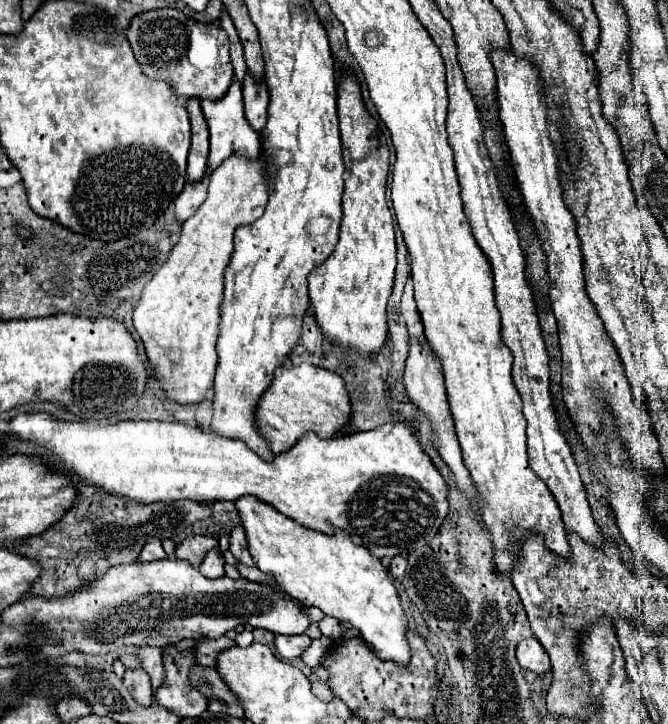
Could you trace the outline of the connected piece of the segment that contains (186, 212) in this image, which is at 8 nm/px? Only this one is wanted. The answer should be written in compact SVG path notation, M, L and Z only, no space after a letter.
M207 176L205 180L201 180L201 184L187 184L181 192L181 196L177 196L175 200L175 218L179 224L183 224L187 218L191 218L197 208L201 206L201 202L207 196Z

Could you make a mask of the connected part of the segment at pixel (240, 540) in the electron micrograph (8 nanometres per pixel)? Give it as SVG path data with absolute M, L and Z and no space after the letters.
M237 524L237 526L233 528L233 532L231 532L231 548L229 548L229 550L233 552L233 556L235 556L237 560L241 560L241 562L247 564L247 566L253 566L253 558L251 558L251 554L249 554L247 538L245 538L245 532L243 532L243 526L241 526L241 524Z

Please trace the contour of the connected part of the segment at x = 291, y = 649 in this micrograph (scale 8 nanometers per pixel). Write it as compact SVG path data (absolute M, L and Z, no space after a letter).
M277 634L275 636L275 648L277 648L277 652L285 660L291 660L291 658L301 656L301 652L309 644L311 644L311 638L307 634L295 634L295 636L281 636L281 634Z

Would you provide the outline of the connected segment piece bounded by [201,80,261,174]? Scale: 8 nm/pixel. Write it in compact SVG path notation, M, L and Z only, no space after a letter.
M235 80L227 94L219 100L203 100L201 102L201 110L205 114L205 120L209 124L209 164L207 164L207 172L211 174L223 160L227 160L231 154L245 154L247 160L257 160L261 156L261 136L257 132L253 132L253 128L249 128L245 114L243 114L243 98L241 98L241 86Z

